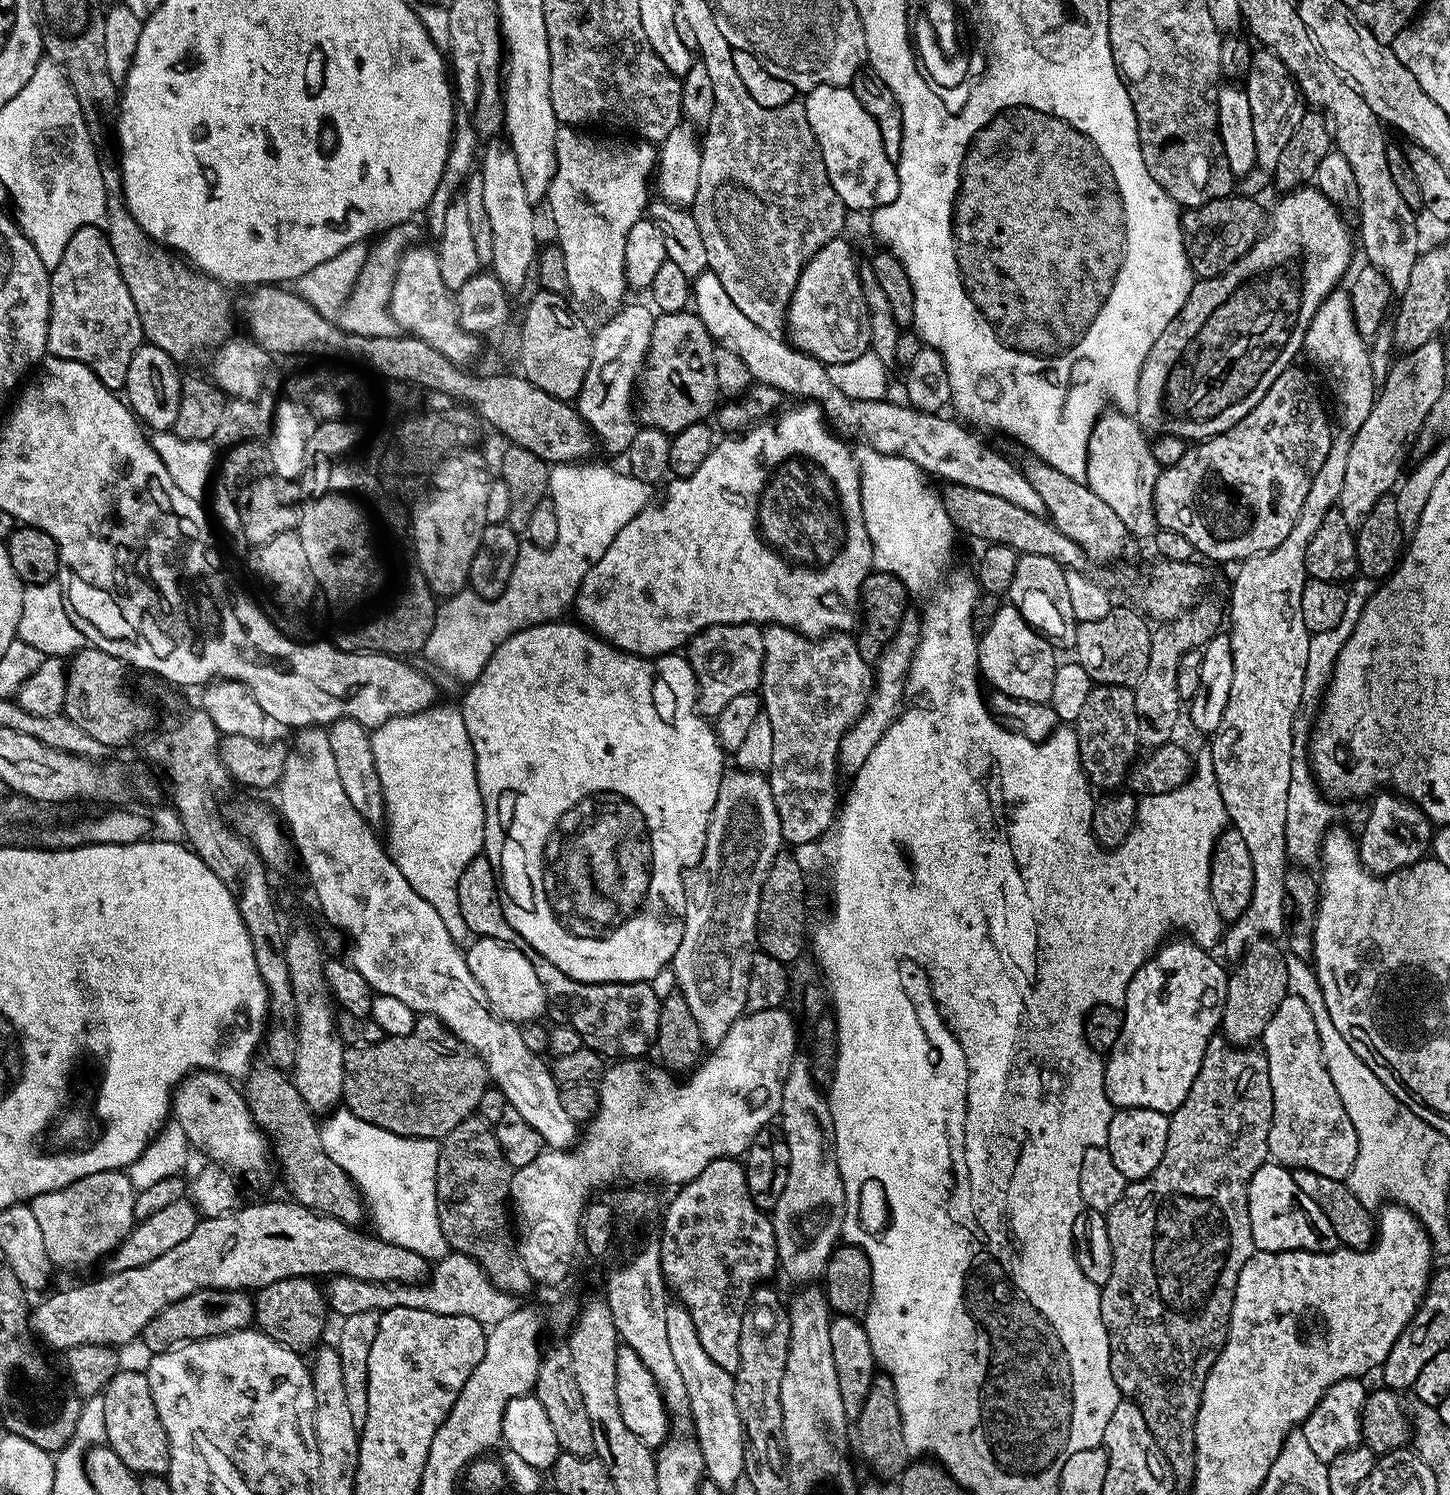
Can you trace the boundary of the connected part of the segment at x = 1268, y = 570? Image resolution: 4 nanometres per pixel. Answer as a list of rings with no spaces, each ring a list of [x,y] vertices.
[[[1333,439],[1330,454],[1318,466],[1318,474],[1306,490],[1306,502],[1298,510],[1298,522],[1290,526],[1283,542],[1272,552],[1252,556],[1239,565],[1236,581],[1232,584],[1232,657],[1234,658],[1234,682],[1230,682],[1230,698],[1222,714],[1222,722],[1211,737],[1212,765],[1222,794],[1222,802],[1228,811],[1231,827],[1237,828],[1246,838],[1250,850],[1250,862],[1254,866],[1254,894],[1246,914],[1234,921],[1236,928],[1261,928],[1261,933],[1277,934],[1284,931],[1284,879],[1290,867],[1286,850],[1286,794],[1290,794],[1290,770],[1294,759],[1294,729],[1301,711],[1300,699],[1306,678],[1306,658],[1310,654],[1310,633],[1302,622],[1302,590],[1310,577],[1306,570],[1306,548],[1310,538],[1318,534],[1318,526],[1330,509],[1337,507],[1342,493],[1342,481],[1346,475],[1346,458],[1350,455],[1347,439]]]

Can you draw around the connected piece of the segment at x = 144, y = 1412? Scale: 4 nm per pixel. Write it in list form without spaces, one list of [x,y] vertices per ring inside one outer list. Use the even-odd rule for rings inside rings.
[[[120,1370],[107,1385],[102,1395],[106,1402],[106,1444],[122,1458],[130,1471],[141,1477],[161,1476],[170,1466],[168,1432],[158,1418],[154,1398],[150,1394],[150,1382],[143,1371],[125,1372]]]

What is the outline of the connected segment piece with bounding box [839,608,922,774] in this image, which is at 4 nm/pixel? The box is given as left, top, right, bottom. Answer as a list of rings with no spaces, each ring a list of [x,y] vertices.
[[[909,608],[902,616],[902,622],[894,638],[887,644],[879,659],[874,664],[873,690],[868,697],[867,706],[863,714],[855,721],[850,731],[843,736],[839,750],[839,764],[841,771],[848,774],[860,772],[866,764],[872,749],[885,734],[885,730],[899,716],[906,698],[906,681],[909,666],[915,656],[917,642],[920,638],[921,615],[914,608]]]

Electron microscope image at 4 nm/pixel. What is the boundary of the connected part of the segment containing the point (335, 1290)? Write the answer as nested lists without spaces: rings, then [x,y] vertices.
[[[450,1252],[437,1261],[424,1283],[376,1283],[349,1276],[331,1277],[325,1287],[325,1300],[328,1301],[329,1311],[341,1318],[350,1314],[408,1308],[430,1310],[431,1313],[447,1316],[470,1317],[488,1328],[502,1322],[518,1307],[518,1302],[515,1302],[517,1299],[511,1293],[494,1287],[480,1264],[472,1256],[461,1252]]]

